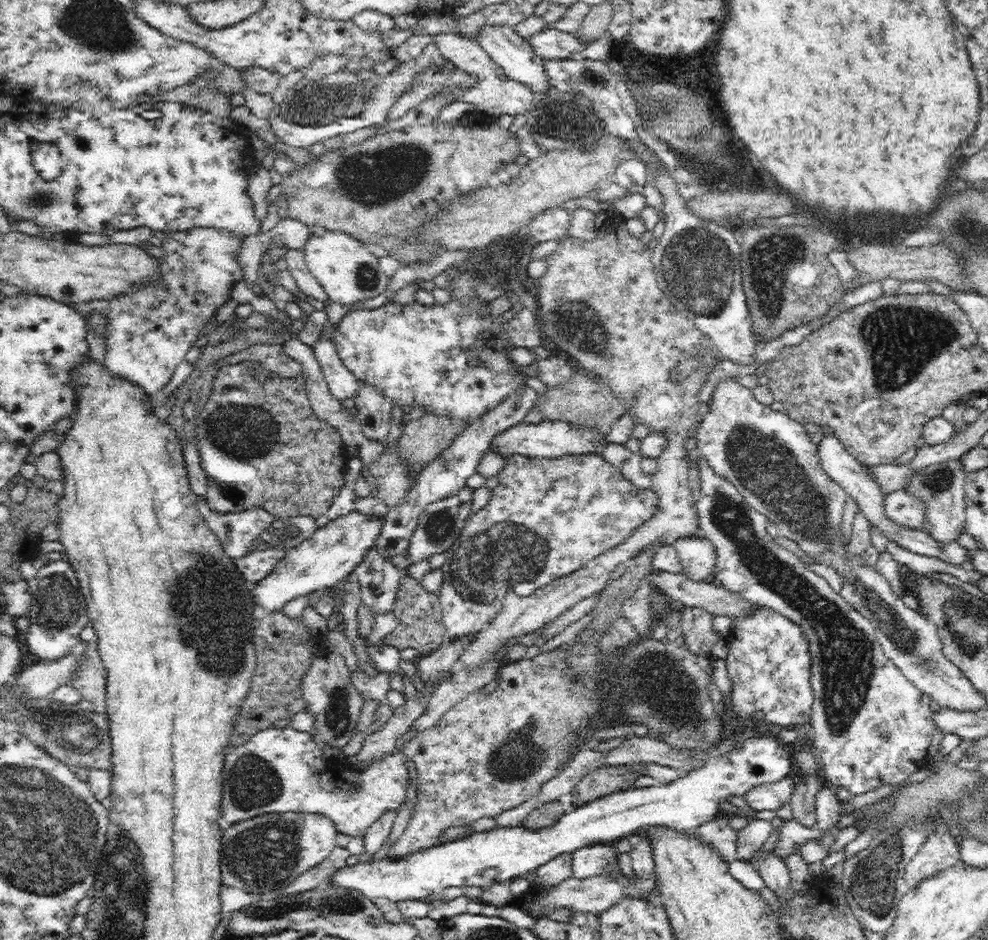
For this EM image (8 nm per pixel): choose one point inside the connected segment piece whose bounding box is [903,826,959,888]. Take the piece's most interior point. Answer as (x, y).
(941, 850)

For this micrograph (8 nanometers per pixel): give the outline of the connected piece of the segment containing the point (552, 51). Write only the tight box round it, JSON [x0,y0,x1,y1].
[526,27,585,60]

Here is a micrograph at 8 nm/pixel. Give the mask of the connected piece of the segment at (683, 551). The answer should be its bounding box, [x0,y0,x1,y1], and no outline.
[673,533,718,580]

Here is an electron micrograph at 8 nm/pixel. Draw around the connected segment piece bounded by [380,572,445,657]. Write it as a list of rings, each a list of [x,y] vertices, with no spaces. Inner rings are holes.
[[[402,572],[400,576],[392,609],[396,615],[398,626],[386,636],[382,636],[380,642],[396,647],[399,651],[404,648],[414,648],[416,652],[422,653],[426,657],[444,644],[445,626],[442,620],[439,593],[426,590],[421,581],[412,578],[406,572]]]

